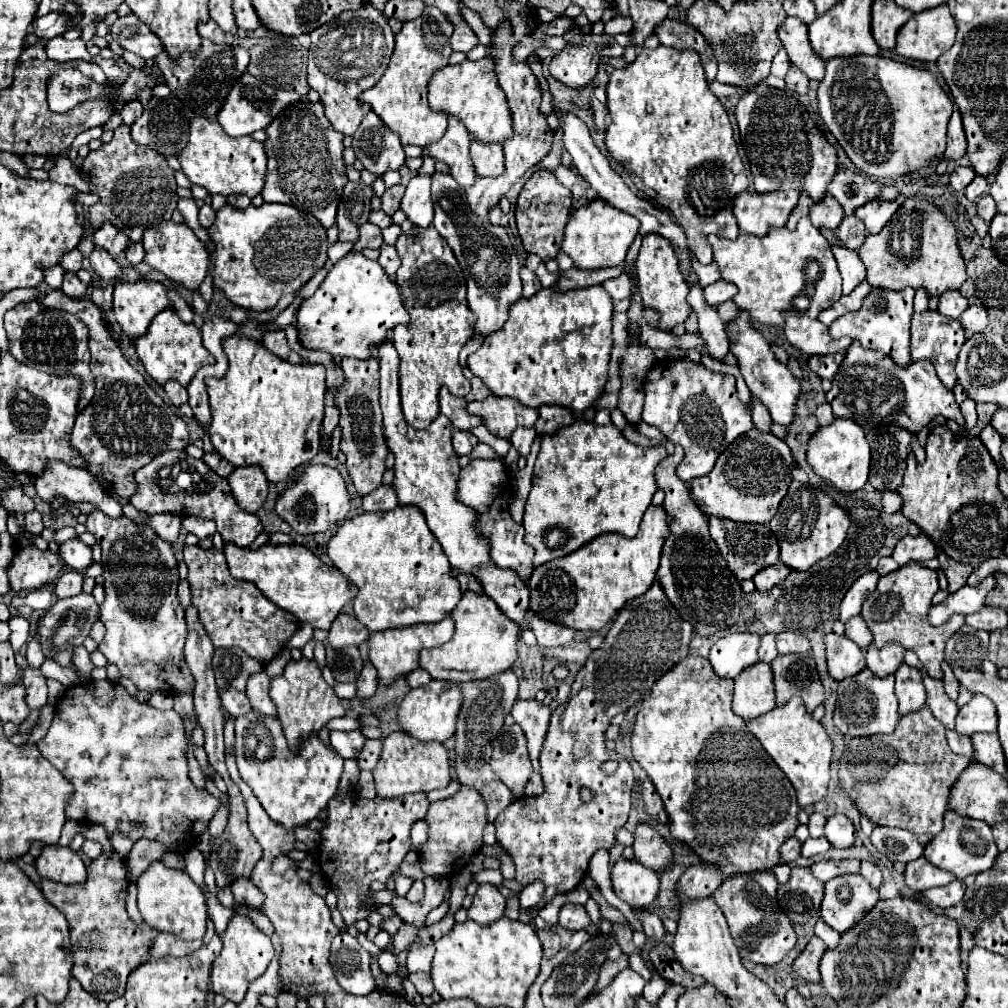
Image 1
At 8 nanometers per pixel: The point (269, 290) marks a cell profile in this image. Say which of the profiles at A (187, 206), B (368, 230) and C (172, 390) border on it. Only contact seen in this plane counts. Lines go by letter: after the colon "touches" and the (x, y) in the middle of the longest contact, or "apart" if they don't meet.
A: touches (210, 240)
B: apart
C: apart

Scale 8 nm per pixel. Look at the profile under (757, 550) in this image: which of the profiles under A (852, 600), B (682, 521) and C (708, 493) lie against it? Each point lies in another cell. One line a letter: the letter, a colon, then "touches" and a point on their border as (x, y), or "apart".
A: apart
B: touches (720, 552)
C: touches (737, 521)

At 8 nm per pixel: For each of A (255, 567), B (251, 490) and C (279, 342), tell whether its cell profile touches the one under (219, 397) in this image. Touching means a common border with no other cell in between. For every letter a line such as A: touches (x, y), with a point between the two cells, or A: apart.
A: apart
B: touches (257, 467)
C: touches (278, 356)

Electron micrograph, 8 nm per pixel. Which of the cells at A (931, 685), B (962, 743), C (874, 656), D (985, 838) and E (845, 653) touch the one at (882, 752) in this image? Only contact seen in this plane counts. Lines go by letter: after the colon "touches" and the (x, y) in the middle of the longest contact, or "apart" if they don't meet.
A: touches (936, 717)
B: touches (952, 750)
C: apart
D: touches (943, 824)
E: apart

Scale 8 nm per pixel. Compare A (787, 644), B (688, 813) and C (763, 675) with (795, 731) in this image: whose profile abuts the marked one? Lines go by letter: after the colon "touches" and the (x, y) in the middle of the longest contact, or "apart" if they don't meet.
A: apart
B: touches (775, 763)
C: touches (761, 714)

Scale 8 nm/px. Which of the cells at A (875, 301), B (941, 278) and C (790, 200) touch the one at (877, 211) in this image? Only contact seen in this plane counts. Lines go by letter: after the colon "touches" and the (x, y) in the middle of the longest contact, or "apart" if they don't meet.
A: apart
B: touches (887, 222)
C: apart

